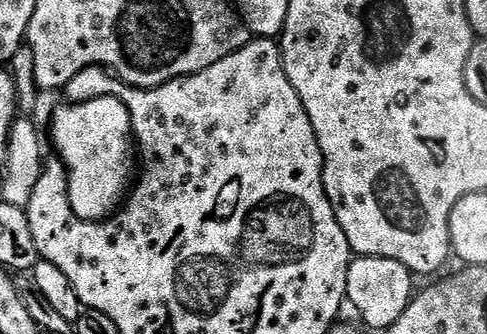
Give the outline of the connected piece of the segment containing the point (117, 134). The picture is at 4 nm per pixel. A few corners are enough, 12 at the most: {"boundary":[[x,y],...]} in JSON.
{"boundary":[[114,97],[52,119],[74,213],[98,223],[130,191],[132,118]]}

